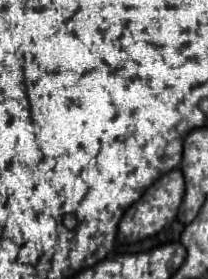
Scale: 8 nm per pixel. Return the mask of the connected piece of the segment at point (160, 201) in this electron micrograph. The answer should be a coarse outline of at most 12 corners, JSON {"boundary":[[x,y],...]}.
{"boundary":[[180,169],[162,175],[122,217],[128,243],[160,233],[184,197]]}

